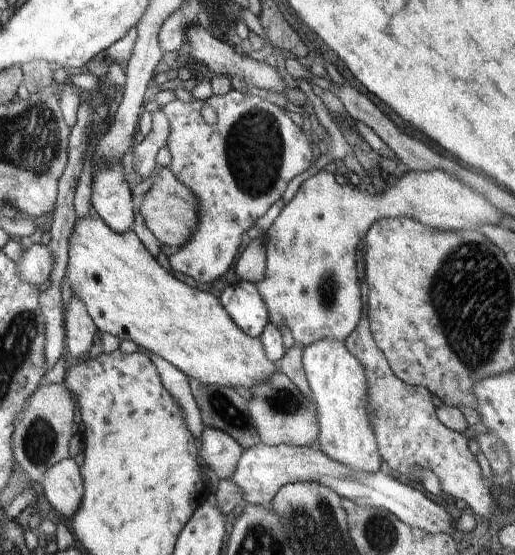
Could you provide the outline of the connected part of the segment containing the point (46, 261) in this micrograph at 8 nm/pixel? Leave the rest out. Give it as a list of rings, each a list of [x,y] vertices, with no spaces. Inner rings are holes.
[[[34,244],[25,249],[22,258],[16,263],[20,276],[37,287],[45,283],[53,269],[54,257],[45,244]]]

